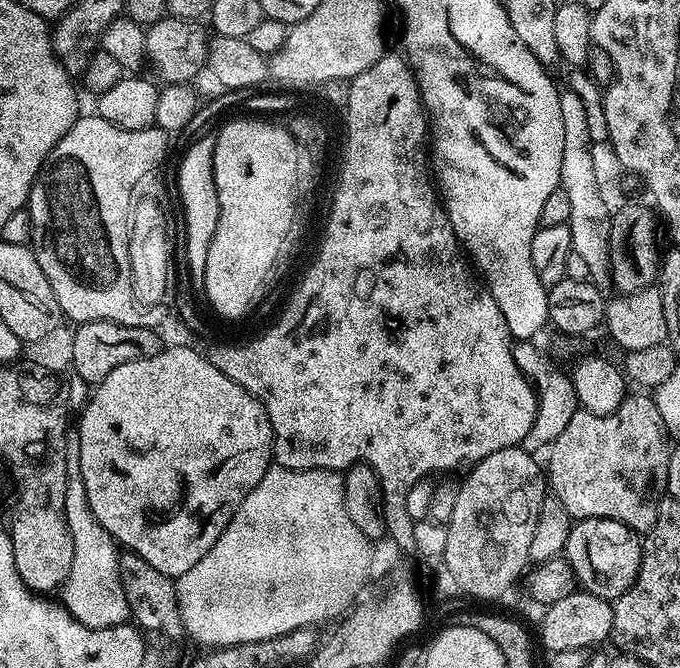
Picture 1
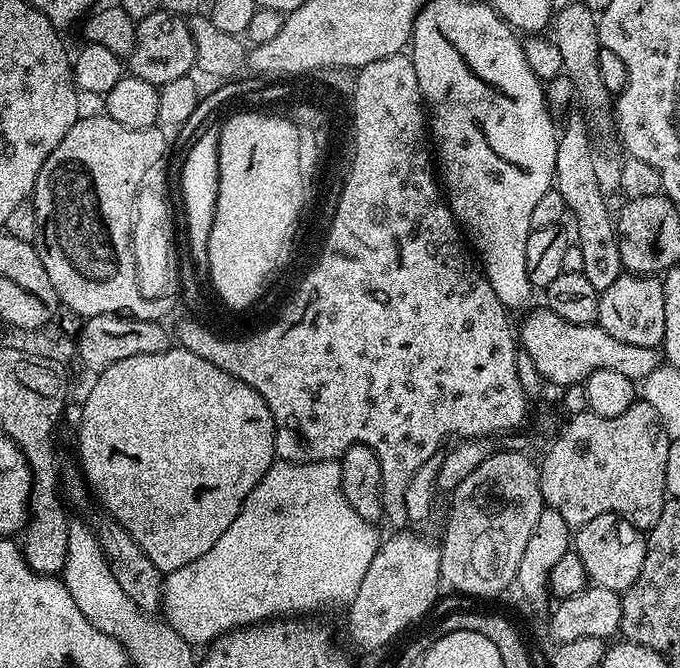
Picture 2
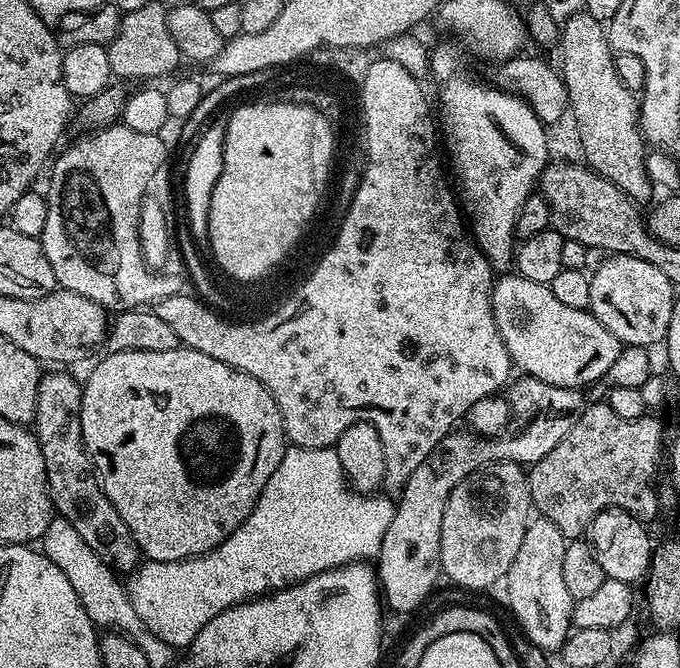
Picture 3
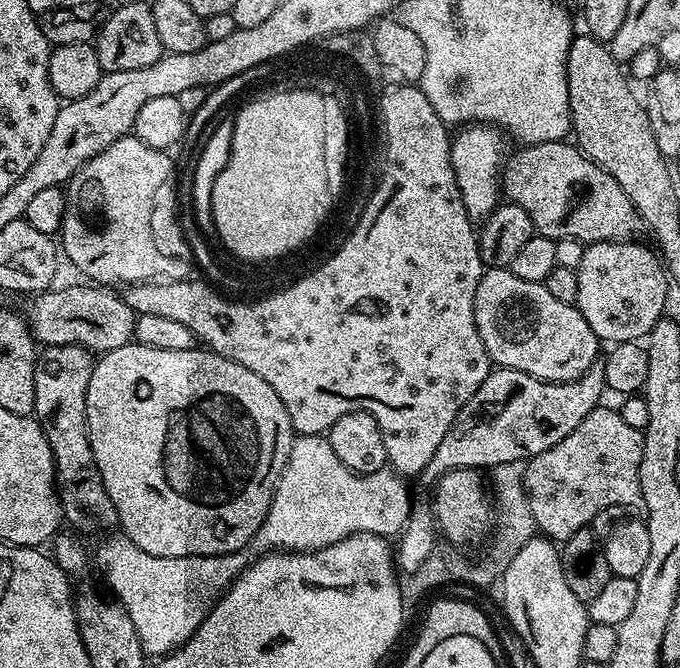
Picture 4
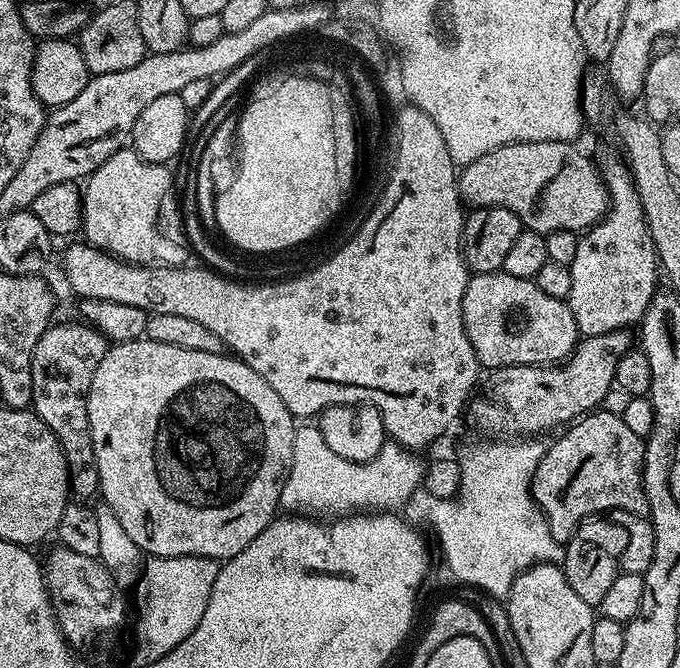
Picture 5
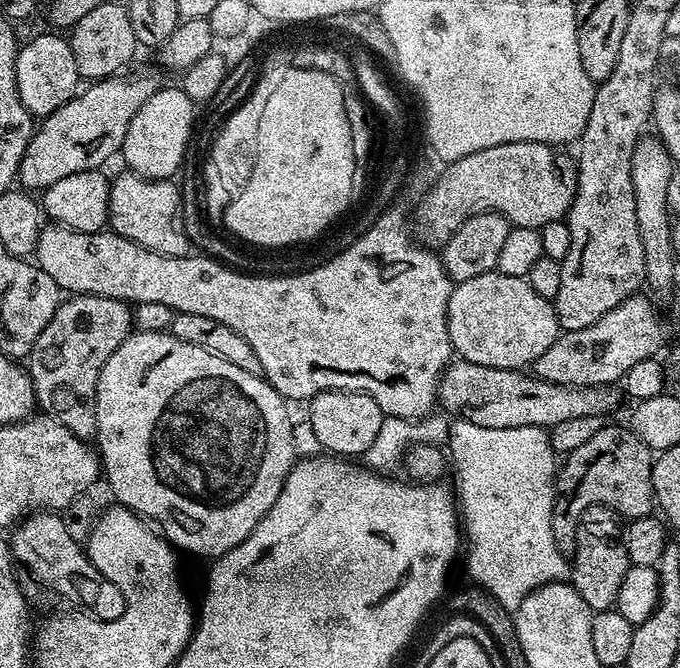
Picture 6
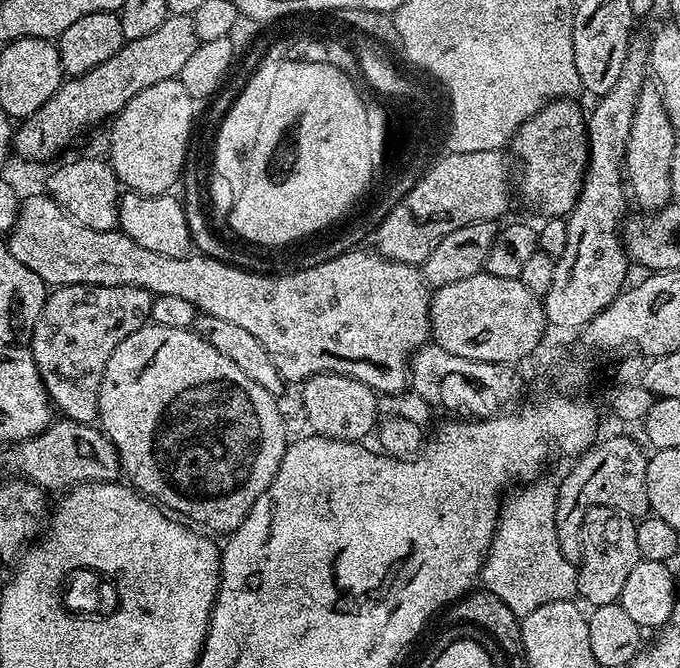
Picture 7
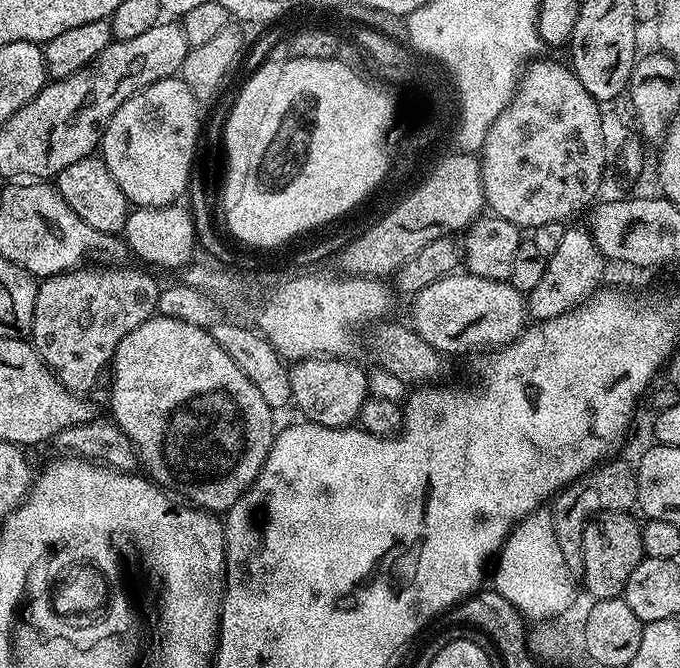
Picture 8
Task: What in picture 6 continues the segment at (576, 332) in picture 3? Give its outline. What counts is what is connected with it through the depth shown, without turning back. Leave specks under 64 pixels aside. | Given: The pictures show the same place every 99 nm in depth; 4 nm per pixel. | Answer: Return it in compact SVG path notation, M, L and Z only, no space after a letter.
M500 271L478 274L478 278L466 278L453 287L448 303L448 333L453 353L461 361L478 363L480 366L527 369L561 335L562 329L556 309L542 299L528 285L527 279L507 276Z

